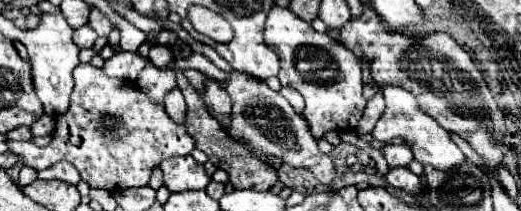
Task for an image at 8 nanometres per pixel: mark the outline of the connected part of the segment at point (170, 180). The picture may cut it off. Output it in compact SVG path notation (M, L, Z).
M192 155L184 157L172 157L164 159L160 163L160 169L164 173L164 185L172 191L190 191L190 189L206 189L210 183L210 175L206 173L204 165L196 163Z

